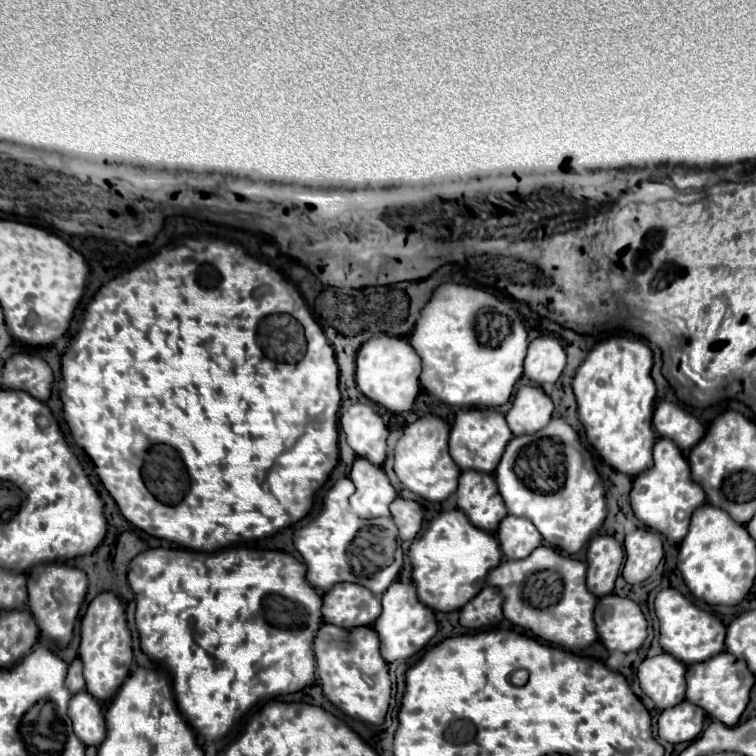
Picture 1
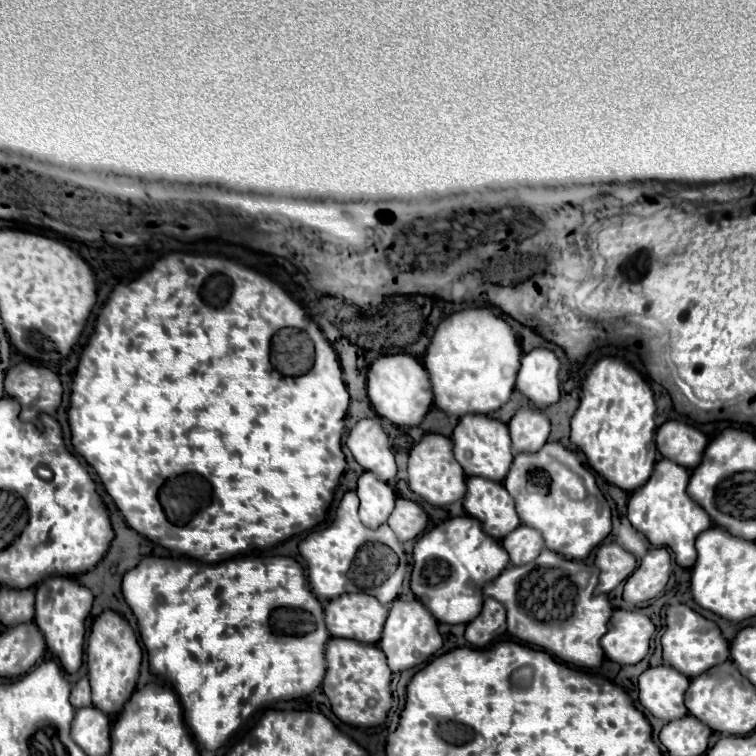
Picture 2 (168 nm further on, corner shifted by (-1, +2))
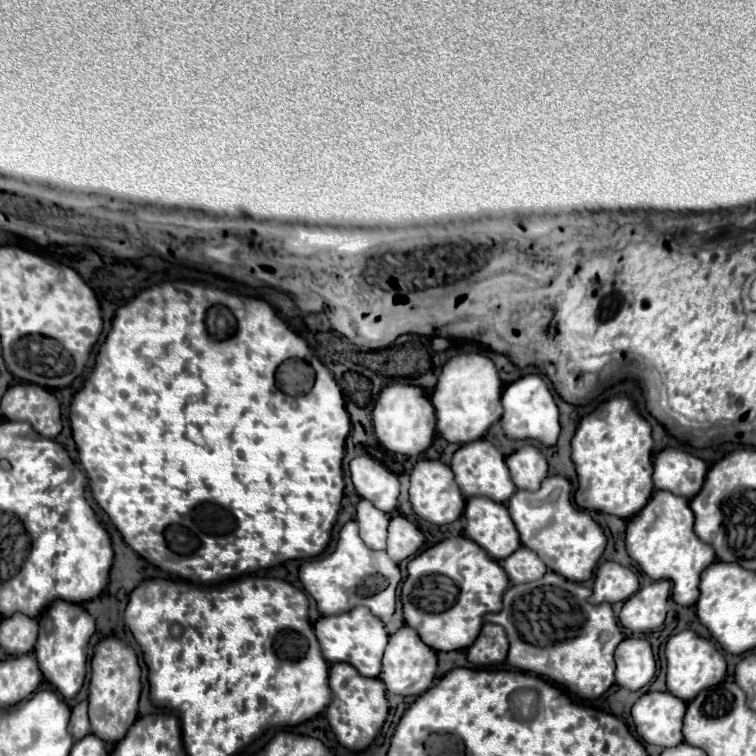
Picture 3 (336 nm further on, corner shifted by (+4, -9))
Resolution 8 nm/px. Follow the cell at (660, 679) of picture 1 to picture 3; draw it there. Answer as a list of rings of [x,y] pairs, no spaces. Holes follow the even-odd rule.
[[[647,691],[641,695],[633,709],[637,733],[653,745],[673,747],[683,741],[681,725],[687,703],[669,691]]]

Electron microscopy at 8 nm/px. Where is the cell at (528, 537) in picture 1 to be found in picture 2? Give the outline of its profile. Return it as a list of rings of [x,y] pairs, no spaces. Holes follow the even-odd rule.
[[[518,526],[514,532],[510,532],[504,540],[502,546],[506,548],[510,562],[514,566],[530,564],[538,558],[538,552],[544,550],[544,540],[542,534],[530,526]]]

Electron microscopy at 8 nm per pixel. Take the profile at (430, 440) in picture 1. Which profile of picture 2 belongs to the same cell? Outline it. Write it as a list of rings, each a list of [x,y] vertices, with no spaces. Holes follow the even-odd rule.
[[[426,434],[412,450],[408,460],[408,484],[414,494],[418,494],[422,500],[426,500],[432,506],[448,506],[460,498],[464,498],[466,492],[466,474],[462,472],[462,466],[454,460],[452,452],[452,440],[440,436],[440,434]]]

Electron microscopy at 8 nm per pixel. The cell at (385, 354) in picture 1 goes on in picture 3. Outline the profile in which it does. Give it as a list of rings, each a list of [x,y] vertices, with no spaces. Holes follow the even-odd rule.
[[[391,383],[377,395],[373,405],[375,435],[385,449],[401,453],[405,457],[421,455],[433,441],[435,435],[435,411],[423,389],[409,383]]]

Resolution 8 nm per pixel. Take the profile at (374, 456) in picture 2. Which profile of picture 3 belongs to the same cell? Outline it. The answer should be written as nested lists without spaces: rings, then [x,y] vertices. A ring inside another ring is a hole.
[[[359,455],[349,463],[351,481],[357,493],[385,513],[391,513],[397,507],[399,481],[371,455]]]

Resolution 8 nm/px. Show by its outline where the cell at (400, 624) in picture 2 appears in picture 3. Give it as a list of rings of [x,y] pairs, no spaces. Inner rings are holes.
[[[407,623],[401,625],[393,635],[389,635],[389,643],[383,655],[383,671],[381,681],[387,685],[387,691],[397,695],[421,695],[427,691],[437,673],[437,653],[423,643],[419,633]]]

